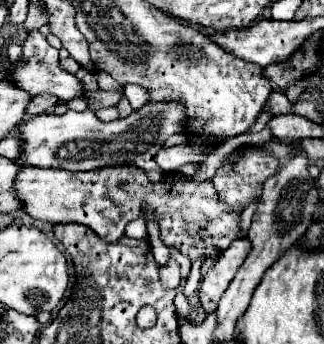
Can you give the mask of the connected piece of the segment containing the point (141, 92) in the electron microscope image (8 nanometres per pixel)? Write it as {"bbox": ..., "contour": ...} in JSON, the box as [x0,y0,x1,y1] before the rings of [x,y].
{"bbox":[124,85,150,109],"contour":[[[126,85],[124,87],[124,95],[128,97],[132,109],[138,109],[138,107],[142,107],[142,103],[146,103],[150,91],[144,89],[144,87],[140,87],[140,85]]]}

